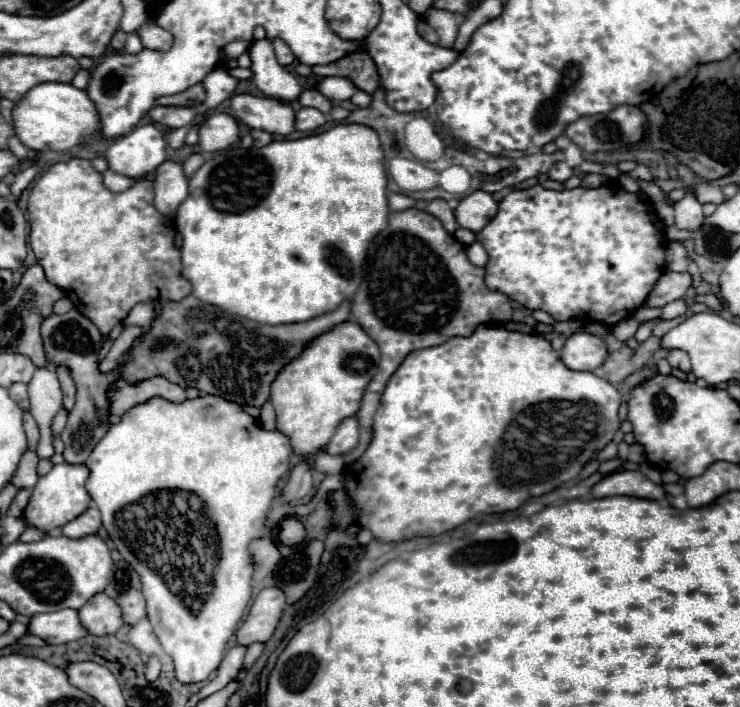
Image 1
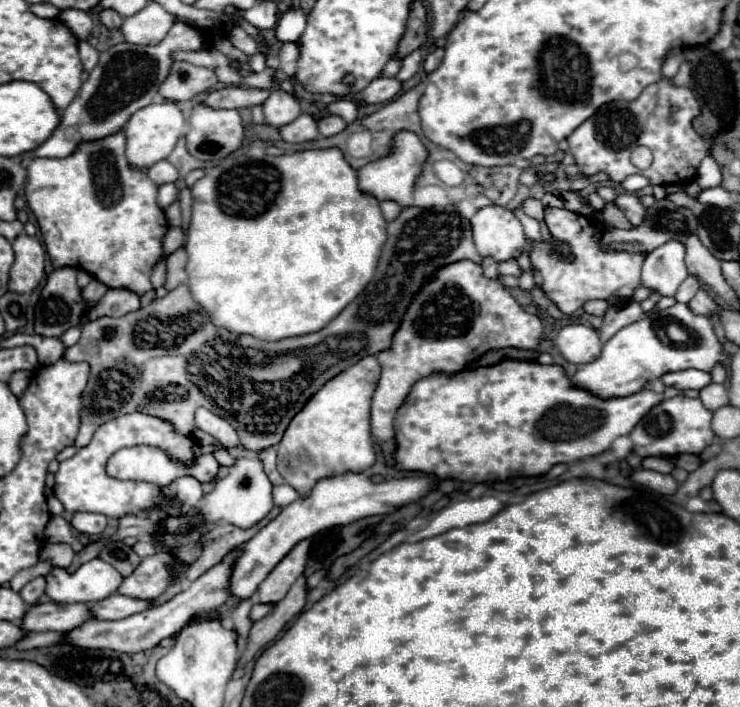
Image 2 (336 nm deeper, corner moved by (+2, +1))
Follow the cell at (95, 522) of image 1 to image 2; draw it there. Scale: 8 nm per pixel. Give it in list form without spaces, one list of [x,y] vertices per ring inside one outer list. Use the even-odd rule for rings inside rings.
[[[74,513],[72,515],[72,527],[78,531],[78,533],[84,533],[84,535],[90,535],[90,537],[96,537],[100,535],[104,529],[106,529],[106,523],[108,519],[100,513]]]

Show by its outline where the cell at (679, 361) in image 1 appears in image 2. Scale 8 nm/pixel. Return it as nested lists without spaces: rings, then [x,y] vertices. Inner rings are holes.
[[[684,369],[684,371],[676,371],[676,373],[666,373],[660,377],[662,385],[664,387],[676,387],[676,389],[704,389],[712,377],[710,373],[706,371],[700,371],[700,369]]]

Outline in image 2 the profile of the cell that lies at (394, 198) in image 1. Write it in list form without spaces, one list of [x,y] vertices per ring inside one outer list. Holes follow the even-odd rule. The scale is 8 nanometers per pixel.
[[[382,201],[380,209],[382,209],[386,221],[394,221],[394,217],[398,217],[398,213],[402,211],[402,207],[398,203],[394,203],[394,201]]]

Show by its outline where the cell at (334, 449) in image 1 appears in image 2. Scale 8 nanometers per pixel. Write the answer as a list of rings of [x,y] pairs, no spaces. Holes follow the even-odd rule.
[[[346,473],[332,479],[320,479],[312,493],[306,499],[298,499],[292,505],[284,507],[280,515],[262,527],[240,551],[232,565],[230,587],[228,593],[236,599],[248,599],[258,585],[268,577],[268,573],[286,557],[286,553],[302,539],[316,535],[322,529],[348,525],[368,515],[386,515],[394,513],[402,505],[420,501],[428,493],[438,489],[436,479],[430,475],[416,475],[416,477],[402,477],[390,479],[384,483],[372,483],[364,473]]]

